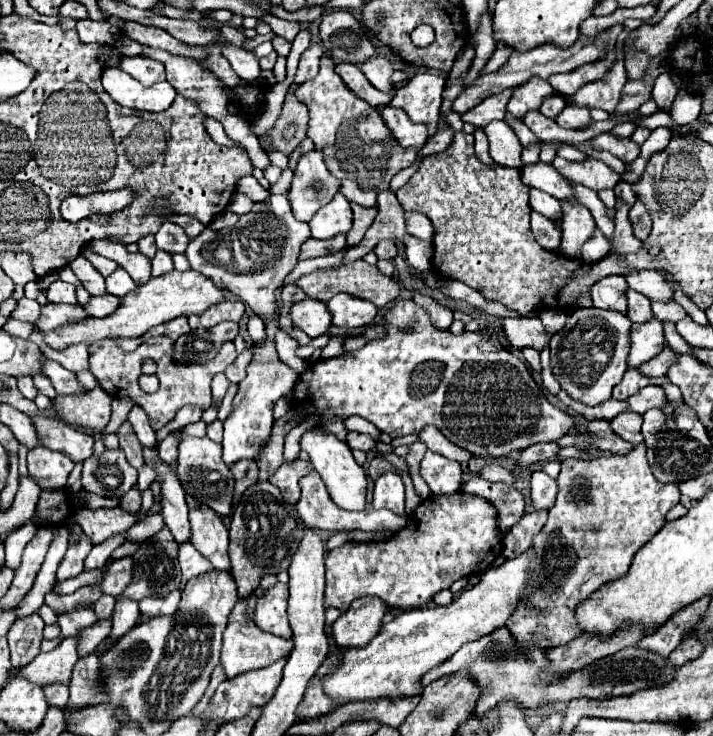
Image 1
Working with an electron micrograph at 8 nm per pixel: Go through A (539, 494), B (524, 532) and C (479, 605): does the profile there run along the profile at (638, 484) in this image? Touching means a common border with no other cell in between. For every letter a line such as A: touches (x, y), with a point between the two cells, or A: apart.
A: touches (555, 495)
B: touches (540, 530)
C: touches (525, 587)

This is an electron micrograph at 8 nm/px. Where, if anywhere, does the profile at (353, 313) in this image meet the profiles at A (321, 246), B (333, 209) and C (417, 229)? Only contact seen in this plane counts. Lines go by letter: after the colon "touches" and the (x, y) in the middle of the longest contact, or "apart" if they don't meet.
A: apart
B: apart
C: apart

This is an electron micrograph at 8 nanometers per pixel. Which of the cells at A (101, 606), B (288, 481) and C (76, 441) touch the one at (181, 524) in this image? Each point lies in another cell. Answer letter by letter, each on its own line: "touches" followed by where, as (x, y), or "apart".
A: apart
B: apart
C: apart

